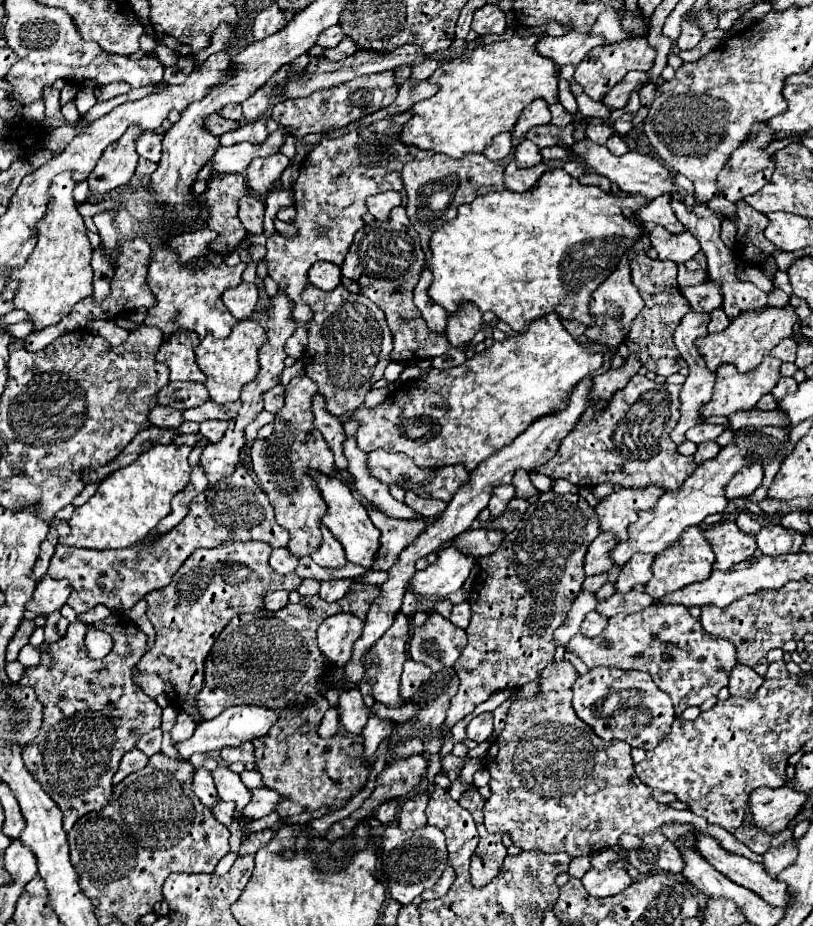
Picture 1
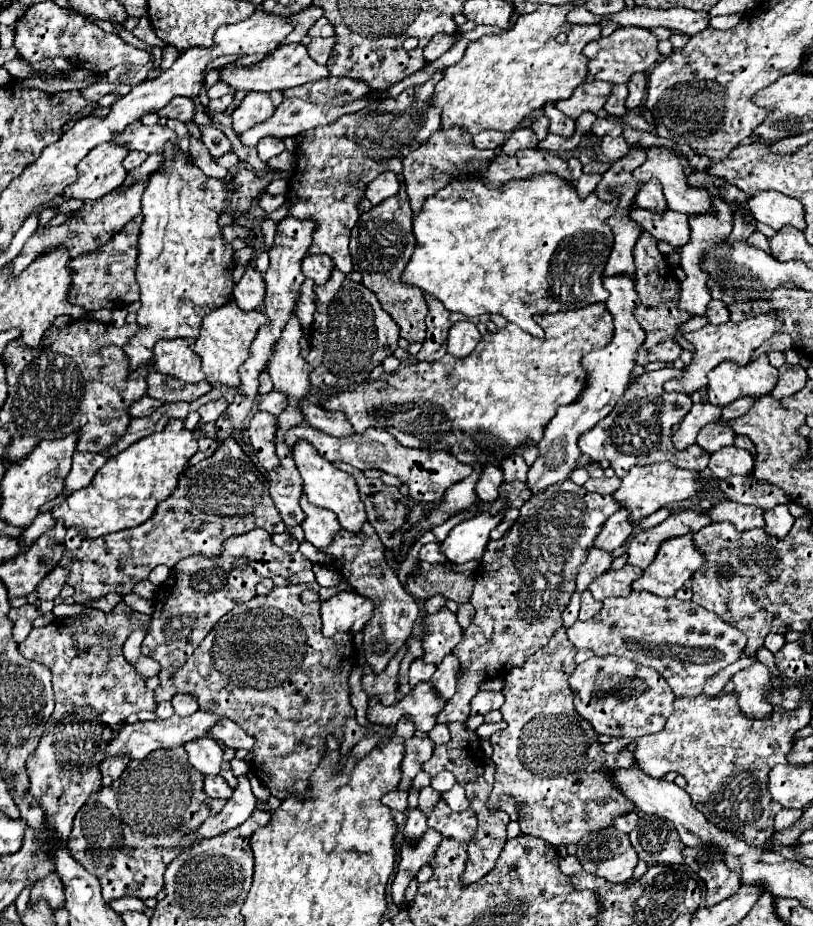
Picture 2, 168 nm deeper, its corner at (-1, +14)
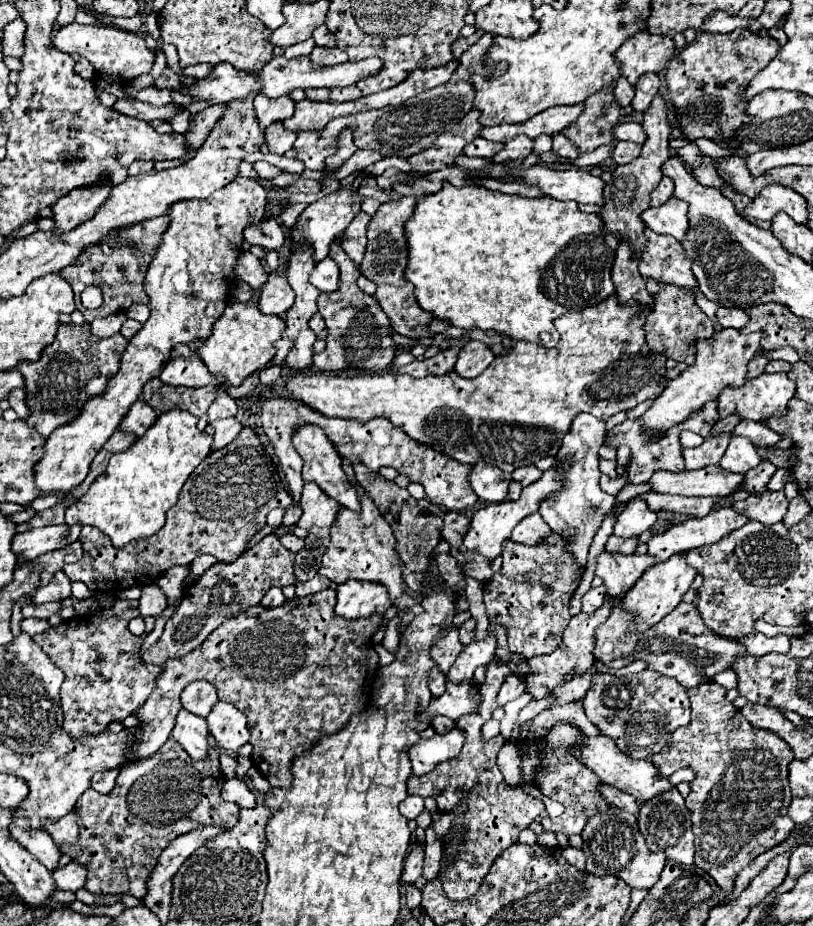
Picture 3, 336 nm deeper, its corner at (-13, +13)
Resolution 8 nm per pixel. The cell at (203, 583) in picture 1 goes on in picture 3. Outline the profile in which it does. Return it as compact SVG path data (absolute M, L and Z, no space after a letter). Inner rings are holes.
M269 534L253 548L245 550L235 562L213 564L197 582L185 586L181 604L177 612L167 620L163 636L149 650L141 652L143 662L161 666L169 658L181 658L183 654L197 648L225 618L237 616L239 612L257 606L269 588L295 584L293 560L295 554L285 550L275 534Z

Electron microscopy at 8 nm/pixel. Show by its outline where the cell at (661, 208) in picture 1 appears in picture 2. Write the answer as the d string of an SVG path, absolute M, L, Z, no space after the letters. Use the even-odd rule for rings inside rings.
M647 181L637 197L635 197L635 203L637 207L643 207L643 209L651 209L655 213L665 213L667 211L667 203L665 203L665 197L663 197L663 191L661 191L661 185L659 181Z

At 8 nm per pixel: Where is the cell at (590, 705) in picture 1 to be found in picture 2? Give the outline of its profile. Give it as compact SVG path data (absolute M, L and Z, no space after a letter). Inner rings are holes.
M591 657L577 665L569 685L575 693L577 713L585 717L599 735L635 739L659 733L673 711L675 695L667 681L663 681L655 669L641 667L625 657Z

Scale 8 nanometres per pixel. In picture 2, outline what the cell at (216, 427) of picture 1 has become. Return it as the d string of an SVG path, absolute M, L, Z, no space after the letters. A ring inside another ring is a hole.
M219 399L219 401L211 401L203 407L199 407L199 415L201 415L201 421L203 423L209 423L209 421L217 421L219 415L227 409L227 401L225 399Z

